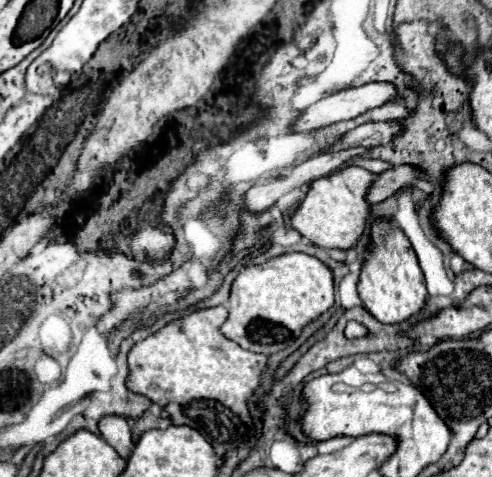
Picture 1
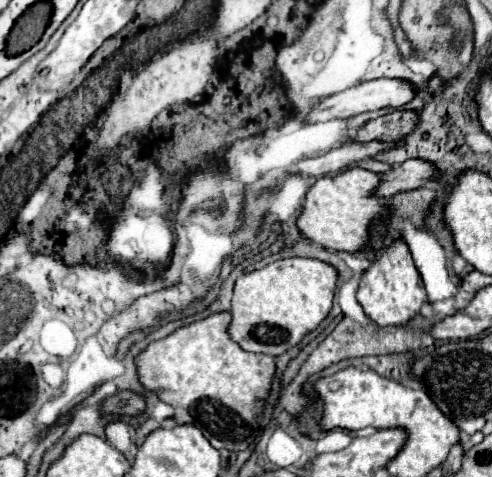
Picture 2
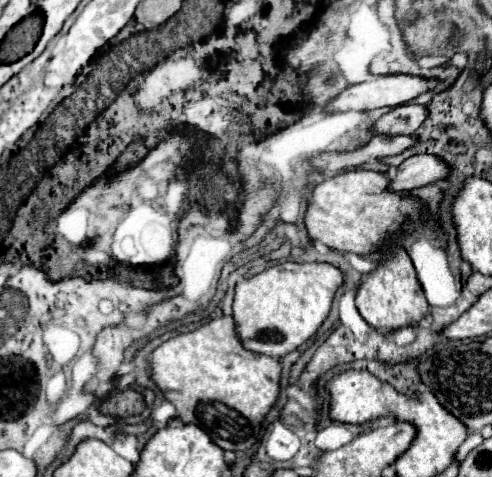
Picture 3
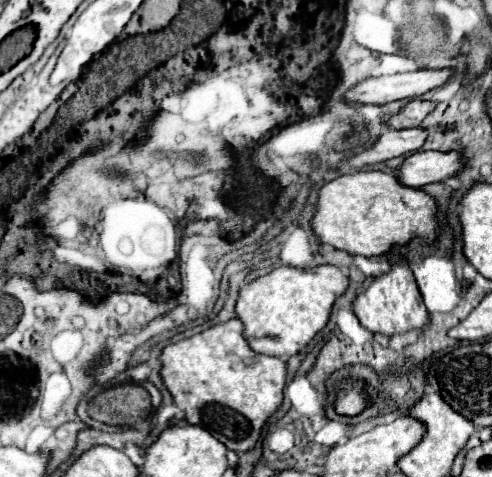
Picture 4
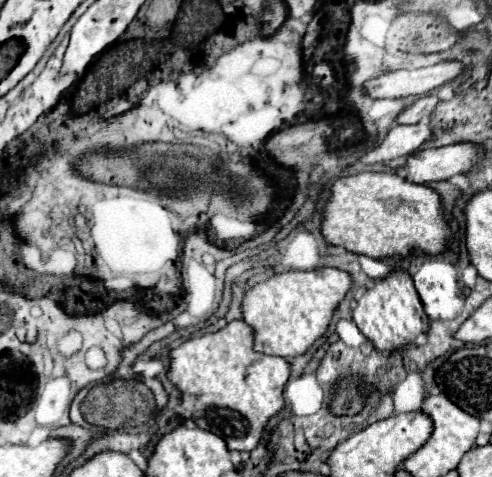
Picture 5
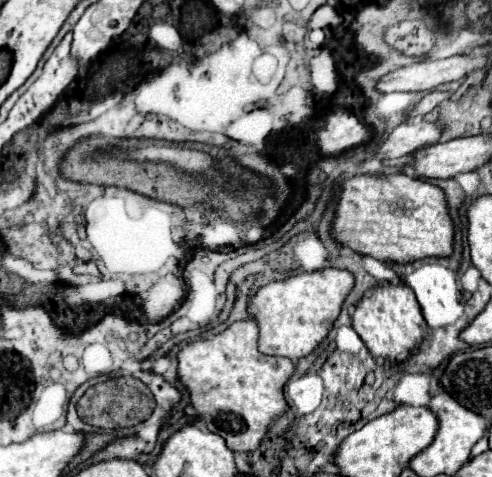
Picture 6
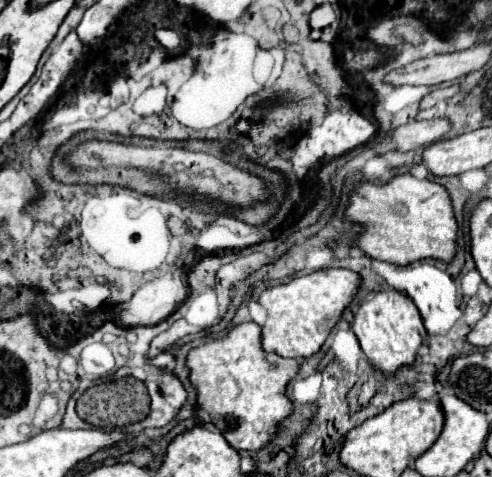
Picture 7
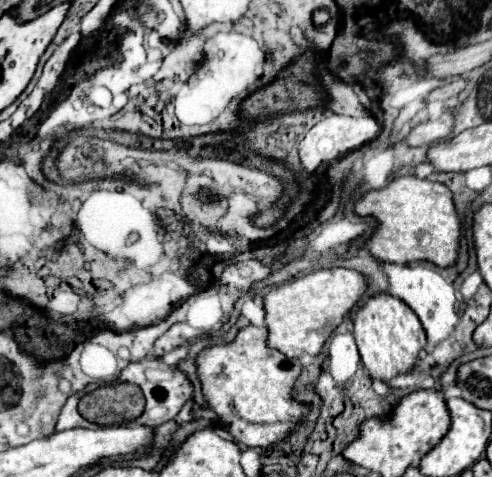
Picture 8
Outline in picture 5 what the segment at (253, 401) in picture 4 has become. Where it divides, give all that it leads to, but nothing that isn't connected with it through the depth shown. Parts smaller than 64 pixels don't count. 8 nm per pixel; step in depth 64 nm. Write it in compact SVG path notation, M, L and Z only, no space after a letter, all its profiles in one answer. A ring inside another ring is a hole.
M232 320L220 332L190 338L170 354L172 364L168 378L172 380L174 386L180 388L182 406L192 412L192 420L200 428L220 436L228 444L228 450L240 450L240 452L254 450L262 438L268 420L284 408L282 390L290 376L290 364L284 358L254 352L252 346L254 346L254 328L248 326L244 320Z

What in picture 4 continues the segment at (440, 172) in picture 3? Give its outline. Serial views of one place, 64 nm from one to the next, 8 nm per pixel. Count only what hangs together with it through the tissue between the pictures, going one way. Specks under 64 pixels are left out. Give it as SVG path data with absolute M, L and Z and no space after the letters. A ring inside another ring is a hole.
M414 152L410 154L400 168L400 182L404 186L422 188L432 182L442 182L450 176L456 176L464 168L464 156L460 152Z

